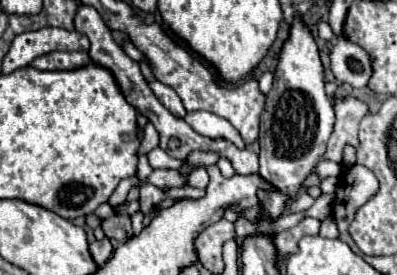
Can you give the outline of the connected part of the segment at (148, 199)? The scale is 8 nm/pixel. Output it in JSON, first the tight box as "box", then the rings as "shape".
{"box":[140,186,174,214],"shape":[[[142,186],[140,188],[140,212],[142,214],[148,214],[154,206],[156,206],[156,202],[160,202],[162,198],[166,198],[166,196],[170,196],[174,190],[170,190],[168,194],[166,192],[162,192],[162,190],[158,190],[158,188],[154,188],[154,186]]]}

